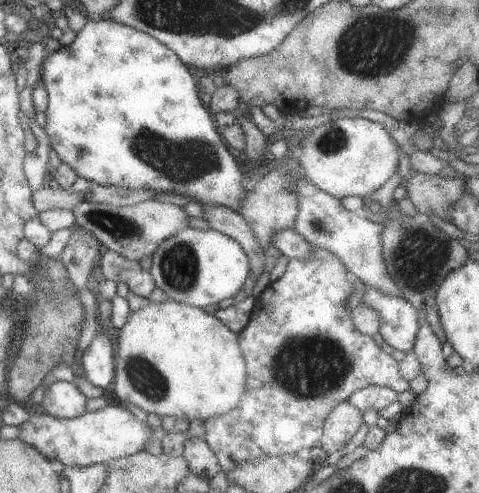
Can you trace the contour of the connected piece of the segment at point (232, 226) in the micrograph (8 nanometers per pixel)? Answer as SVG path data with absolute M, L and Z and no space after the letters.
M202 203L202 207L204 207L202 219L210 225L210 229L230 236L247 253L251 272L257 276L256 282L262 274L268 254L261 252L247 222L229 207L218 207L209 203Z

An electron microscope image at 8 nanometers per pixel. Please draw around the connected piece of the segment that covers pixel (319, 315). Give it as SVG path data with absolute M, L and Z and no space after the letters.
M311 246L311 256L309 260L300 261L292 260L285 261L282 268L280 268L276 275L272 278L271 283L266 286L262 294L256 299L256 305L254 306L254 312L248 320L248 324L244 326L242 332L238 332L238 344L242 350L242 356L246 362L246 392L242 396L242 400L238 402L236 408L232 408L230 412L222 414L222 416L214 416L213 419L206 420L204 422L205 441L208 443L210 450L214 452L218 460L218 464L221 466L221 470L226 473L230 472L232 468L236 468L238 464L246 462L246 460L259 458L260 456L286 456L295 454L302 450L302 448L312 448L314 446L320 446L320 439L323 433L323 426L327 416L333 411L335 406L342 404L349 400L350 396L361 388L367 386L385 386L402 394L405 390L410 389L410 382L404 380L400 376L399 362L384 352L380 345L376 344L372 336L360 334L354 328L351 320L351 309L346 306L347 301L352 295L352 282L350 282L352 276L350 272L341 264L341 261L337 260L337 257L331 256L323 249Z

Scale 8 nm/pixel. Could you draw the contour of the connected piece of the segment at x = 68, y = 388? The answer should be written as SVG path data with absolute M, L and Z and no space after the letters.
M68 381L52 382L44 388L42 406L47 415L71 419L86 414L86 396Z

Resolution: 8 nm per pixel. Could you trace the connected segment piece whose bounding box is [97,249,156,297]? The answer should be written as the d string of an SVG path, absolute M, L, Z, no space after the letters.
M103 249L97 271L104 280L110 280L116 284L126 283L129 292L137 296L150 296L150 292L156 287L150 272L142 270L139 262L128 260L122 254L116 254L110 250Z

